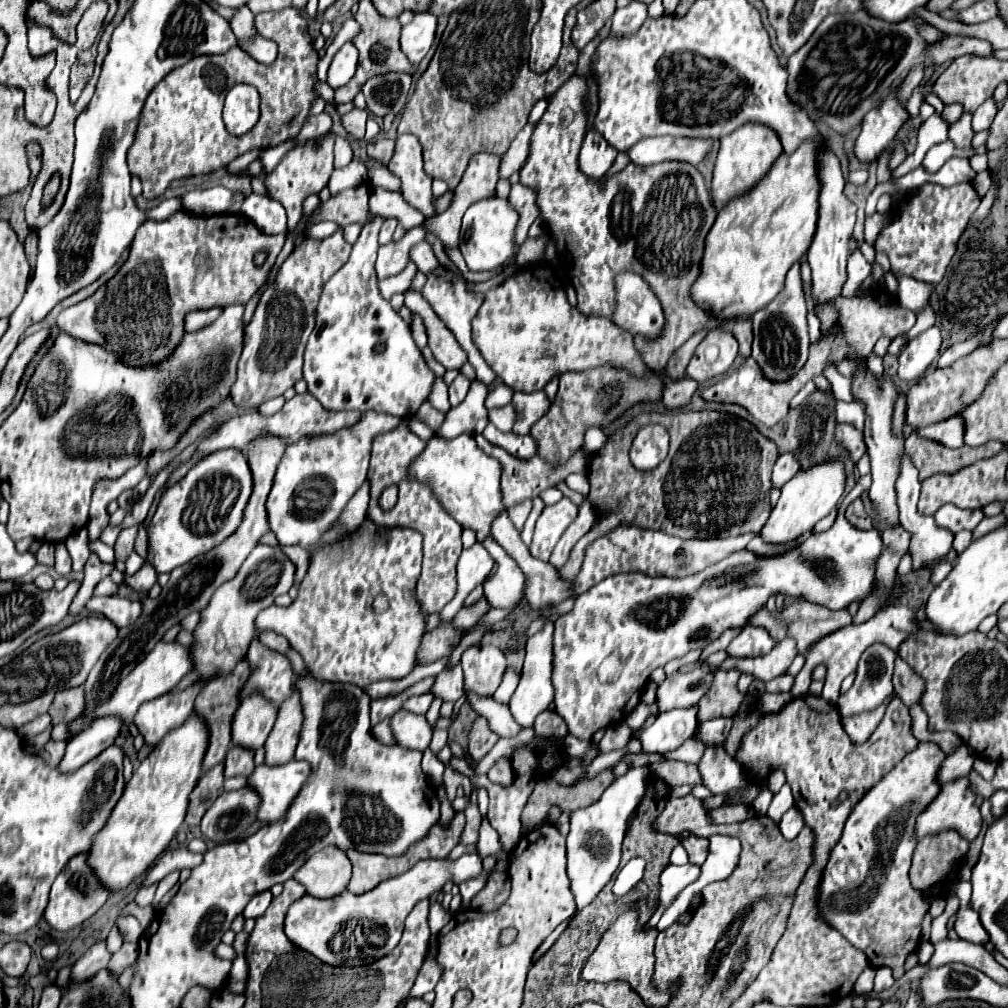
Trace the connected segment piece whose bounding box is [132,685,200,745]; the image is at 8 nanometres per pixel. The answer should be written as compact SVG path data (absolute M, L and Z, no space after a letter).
M192 685L184 691L172 691L144 703L132 721L138 727L138 733L144 737L144 743L156 745L168 731L180 727L192 715L198 693L200 685Z

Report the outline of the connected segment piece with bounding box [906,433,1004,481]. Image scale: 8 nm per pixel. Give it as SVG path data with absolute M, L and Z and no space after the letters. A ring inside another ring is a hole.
M910 435L906 439L906 455L912 459L914 467L920 473L920 481L936 475L936 473L956 473L962 467L968 467L976 461L990 459L1000 453L1004 445L1000 441L988 441L980 447L962 445L960 449L948 449L936 441L922 439L918 435Z

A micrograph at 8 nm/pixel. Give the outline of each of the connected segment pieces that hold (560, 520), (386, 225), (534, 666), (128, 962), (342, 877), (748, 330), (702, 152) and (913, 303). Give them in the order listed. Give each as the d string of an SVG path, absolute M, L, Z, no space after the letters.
M560 499L556 505L544 507L542 515L536 521L534 539L530 545L530 555L542 561L548 561L554 545L566 531L566 527L576 519L578 507L570 499Z
M386 219L386 221L382 223L380 237L378 237L378 243L380 243L380 245L386 245L386 243L390 243L390 241L392 241L392 235L394 235L396 225L398 225L398 221L396 221L396 219Z
M546 623L536 635L532 635L526 643L526 659L522 667L522 677L520 685L512 695L509 708L515 721L522 727L532 727L536 717L544 710L548 709L550 703L554 701L554 687L552 687L552 623Z
M125 942L120 950L113 954L107 965L107 969L114 978L118 979L120 975L136 961L138 953L137 943Z
M330 845L318 853L314 853L302 869L294 875L298 883L302 883L308 895L318 899L330 899L340 895L352 875L352 865L344 851Z
M742 319L736 321L736 325L732 327L734 337L740 343L740 355L742 357L750 357L750 345L752 345L752 321L750 319Z
M666 135L666 137L642 139L626 153L630 157L630 163L640 167L650 167L662 161L686 161L690 165L698 165L706 157L710 147L712 141Z
M896 275L896 279L898 279L898 301L912 311L920 311L926 305L930 293L934 291L934 285L924 283L922 293L918 293L918 281L916 279L904 277L904 275Z

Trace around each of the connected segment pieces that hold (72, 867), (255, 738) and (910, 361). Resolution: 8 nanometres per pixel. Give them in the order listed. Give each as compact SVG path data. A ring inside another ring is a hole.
M80 853L80 855L72 857L66 863L66 869L62 869L62 873L56 877L56 881L52 885L50 901L44 911L44 919L56 931L70 931L70 929L78 927L82 921L92 917L106 903L106 899L110 895L110 891L102 885L102 881L96 877L96 873L86 863L86 859L88 859L88 853Z
M250 693L250 697L242 699L234 723L232 723L232 745L242 745L248 749L258 749L266 743L268 733L274 727L278 715L278 707L270 705L258 693Z
M936 325L924 333L920 333L918 337L910 339L906 349L900 353L898 377L904 381L918 379L930 367L930 363L934 363L938 359L940 343L942 343L942 337L940 337L940 329Z

